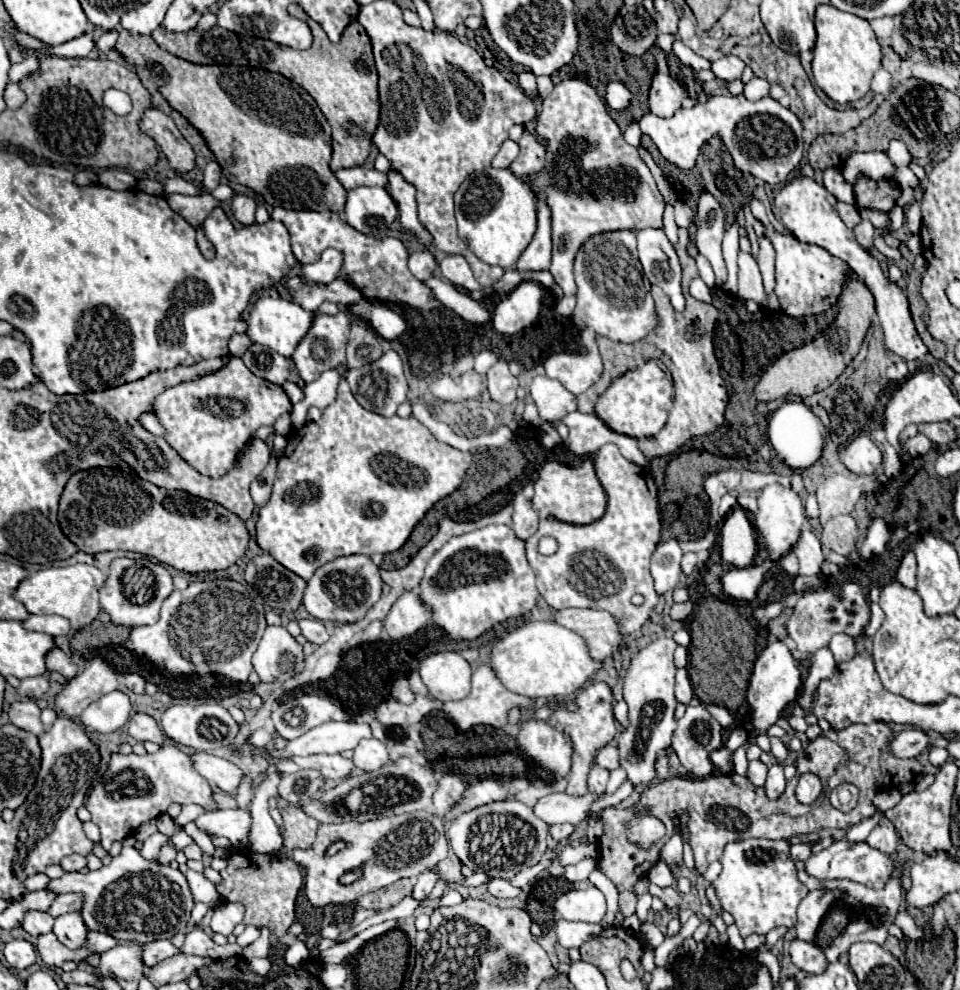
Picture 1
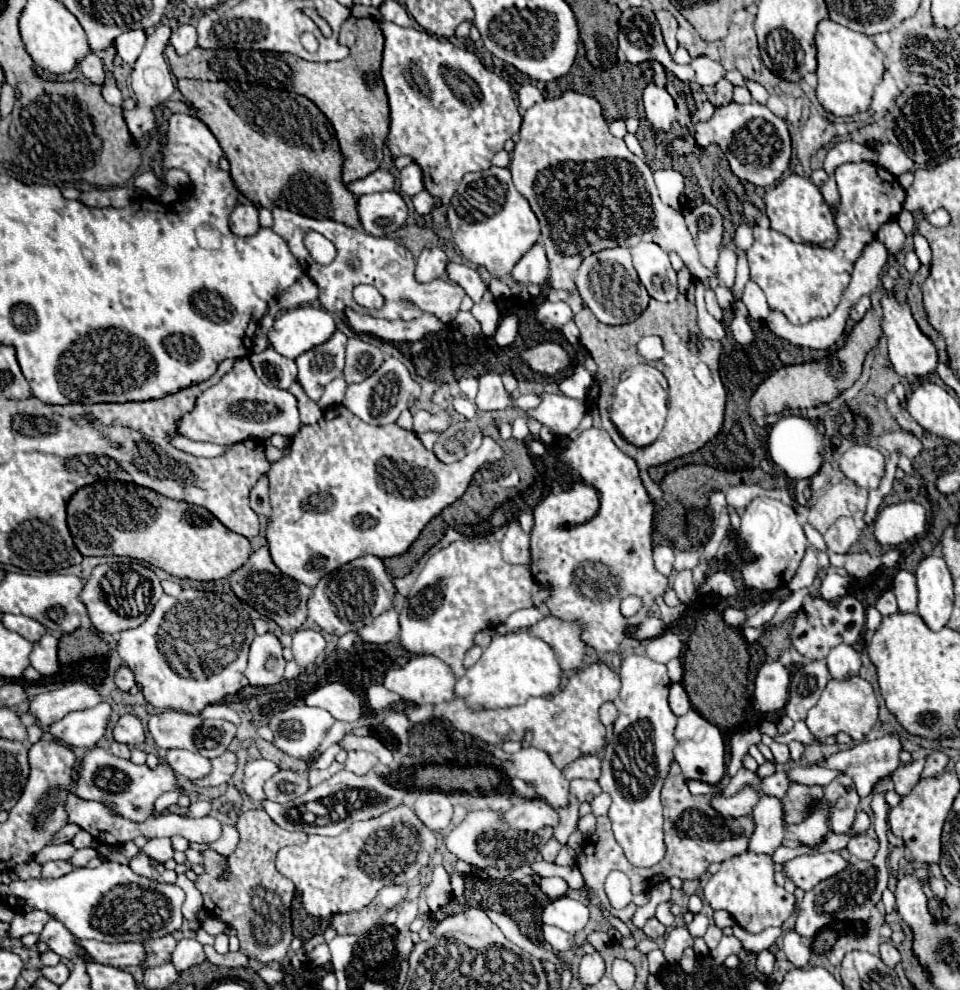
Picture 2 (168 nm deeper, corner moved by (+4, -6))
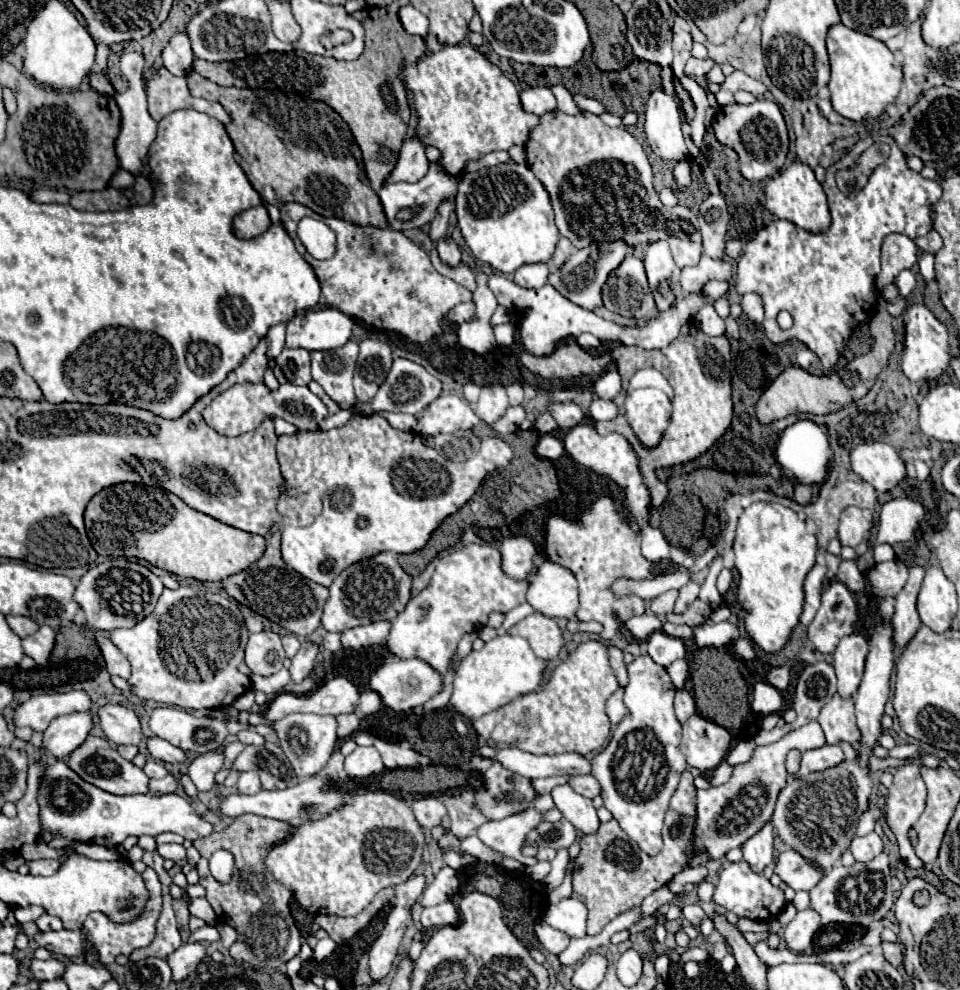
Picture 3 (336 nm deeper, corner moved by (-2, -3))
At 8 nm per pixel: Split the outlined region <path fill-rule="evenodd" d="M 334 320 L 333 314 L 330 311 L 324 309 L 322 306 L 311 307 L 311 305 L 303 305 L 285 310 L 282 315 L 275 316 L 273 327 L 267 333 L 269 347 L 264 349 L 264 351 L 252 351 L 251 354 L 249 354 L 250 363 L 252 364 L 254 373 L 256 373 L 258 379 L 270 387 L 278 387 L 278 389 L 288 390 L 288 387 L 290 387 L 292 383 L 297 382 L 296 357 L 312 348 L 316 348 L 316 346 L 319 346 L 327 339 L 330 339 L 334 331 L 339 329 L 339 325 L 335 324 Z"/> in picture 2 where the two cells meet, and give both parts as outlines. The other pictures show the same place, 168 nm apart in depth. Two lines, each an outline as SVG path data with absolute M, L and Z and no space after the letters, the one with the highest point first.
M303 305L285 310L280 316L275 316L273 327L267 333L269 346L272 346L280 355L288 359L296 360L302 353L323 344L339 329L335 324L333 314L322 306L311 307Z
M272 346L260 352L252 351L249 360L258 379L270 387L288 390L297 382L295 360L283 357Z

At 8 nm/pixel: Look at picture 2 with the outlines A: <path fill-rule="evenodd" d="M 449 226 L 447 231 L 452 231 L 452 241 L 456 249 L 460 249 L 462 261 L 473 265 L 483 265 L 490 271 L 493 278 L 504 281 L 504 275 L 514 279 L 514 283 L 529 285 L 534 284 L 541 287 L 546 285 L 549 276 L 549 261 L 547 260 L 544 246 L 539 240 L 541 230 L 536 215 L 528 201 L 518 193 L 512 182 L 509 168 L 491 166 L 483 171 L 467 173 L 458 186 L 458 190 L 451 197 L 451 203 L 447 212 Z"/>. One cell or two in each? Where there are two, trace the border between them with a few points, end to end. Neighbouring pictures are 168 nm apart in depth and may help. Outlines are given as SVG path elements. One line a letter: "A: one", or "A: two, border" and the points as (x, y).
A: two, border (538, 239), (515, 263), (509, 274), (510, 276)

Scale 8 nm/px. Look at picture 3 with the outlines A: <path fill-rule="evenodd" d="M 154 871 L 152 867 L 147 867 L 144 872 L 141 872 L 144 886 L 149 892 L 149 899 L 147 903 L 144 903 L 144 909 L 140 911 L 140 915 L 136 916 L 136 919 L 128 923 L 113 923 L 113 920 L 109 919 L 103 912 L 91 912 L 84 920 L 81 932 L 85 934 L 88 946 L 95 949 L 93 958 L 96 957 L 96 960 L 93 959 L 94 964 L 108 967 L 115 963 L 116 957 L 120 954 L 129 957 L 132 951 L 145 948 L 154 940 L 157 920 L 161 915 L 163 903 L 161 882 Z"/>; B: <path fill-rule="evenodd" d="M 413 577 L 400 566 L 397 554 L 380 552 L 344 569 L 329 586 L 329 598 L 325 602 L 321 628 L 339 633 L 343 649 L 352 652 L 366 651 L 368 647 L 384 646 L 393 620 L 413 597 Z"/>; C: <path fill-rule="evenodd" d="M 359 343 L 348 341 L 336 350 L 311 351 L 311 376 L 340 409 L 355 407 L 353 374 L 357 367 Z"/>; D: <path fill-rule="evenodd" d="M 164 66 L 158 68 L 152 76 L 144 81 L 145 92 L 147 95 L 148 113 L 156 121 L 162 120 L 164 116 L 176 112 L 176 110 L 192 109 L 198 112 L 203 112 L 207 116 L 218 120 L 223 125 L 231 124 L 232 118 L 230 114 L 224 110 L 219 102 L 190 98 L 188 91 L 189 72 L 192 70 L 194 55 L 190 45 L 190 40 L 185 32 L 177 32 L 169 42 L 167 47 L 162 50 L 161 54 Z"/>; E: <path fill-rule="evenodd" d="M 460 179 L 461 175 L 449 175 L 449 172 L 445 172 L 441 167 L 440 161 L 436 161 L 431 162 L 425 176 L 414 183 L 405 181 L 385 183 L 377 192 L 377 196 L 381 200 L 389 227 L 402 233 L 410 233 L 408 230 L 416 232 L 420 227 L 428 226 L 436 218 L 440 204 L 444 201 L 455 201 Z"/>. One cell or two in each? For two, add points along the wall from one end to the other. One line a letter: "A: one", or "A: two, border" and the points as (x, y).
A: one
B: two, border (390, 622), (386, 620), (371, 621), (367, 624), (355, 625), (344, 629), (339, 633)
C: one
D: two, border (163, 66), (175, 75), (188, 73)
E: one

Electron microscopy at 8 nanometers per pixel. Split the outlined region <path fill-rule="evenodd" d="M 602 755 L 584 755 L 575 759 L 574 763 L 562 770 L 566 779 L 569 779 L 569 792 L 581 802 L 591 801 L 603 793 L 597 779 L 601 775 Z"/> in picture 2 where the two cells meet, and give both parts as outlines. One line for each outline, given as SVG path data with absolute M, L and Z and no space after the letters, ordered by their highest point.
M584 755L565 767L562 773L569 780L576 778L597 780L601 775L601 769L602 755Z
M584 778L569 780L569 792L572 792L579 801L587 801L589 804L591 804L591 801L595 799L597 795L603 793L597 780Z

